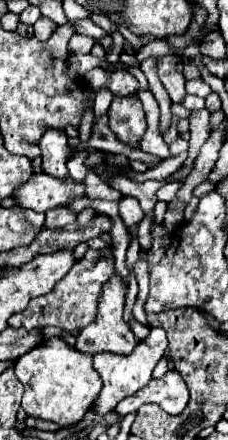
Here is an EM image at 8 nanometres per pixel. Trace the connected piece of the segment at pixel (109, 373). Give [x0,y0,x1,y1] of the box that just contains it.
[93,329,167,415]

